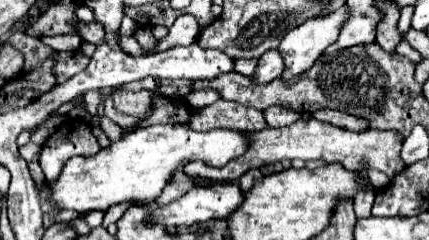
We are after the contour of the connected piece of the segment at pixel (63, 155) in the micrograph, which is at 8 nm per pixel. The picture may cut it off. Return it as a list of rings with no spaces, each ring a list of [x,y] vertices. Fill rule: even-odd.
[[[68,118],[46,140],[38,162],[46,180],[54,182],[72,156],[94,156],[98,150],[100,144],[92,134],[92,126],[86,120]]]

